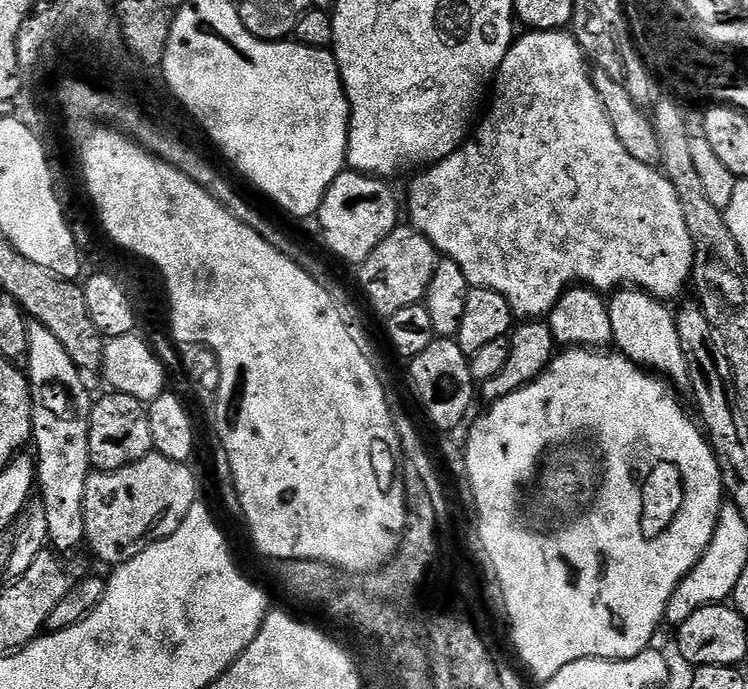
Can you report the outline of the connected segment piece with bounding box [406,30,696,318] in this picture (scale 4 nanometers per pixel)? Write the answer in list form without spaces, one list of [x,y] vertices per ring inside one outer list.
[[[528,30],[525,36],[513,39],[512,49],[506,54],[494,81],[496,101],[488,112],[488,117],[479,121],[478,127],[469,139],[452,156],[439,161],[427,169],[428,176],[420,176],[412,184],[406,200],[406,212],[412,215],[411,227],[424,233],[436,247],[437,253],[447,259],[458,262],[466,274],[469,285],[474,288],[489,288],[506,298],[516,318],[544,318],[551,312],[560,295],[573,286],[595,288],[601,294],[611,293],[625,286],[639,288],[649,292],[657,300],[672,302],[675,296],[684,292],[684,284],[689,283],[692,274],[692,263],[696,251],[686,226],[686,214],[682,214],[682,202],[678,190],[674,190],[663,171],[651,168],[636,153],[628,151],[626,145],[618,138],[614,126],[608,117],[606,106],[598,94],[590,75],[590,61],[584,48],[568,30],[555,32],[537,32]]]

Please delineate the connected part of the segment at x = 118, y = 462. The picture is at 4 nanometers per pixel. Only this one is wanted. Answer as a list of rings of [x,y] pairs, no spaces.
[[[111,390],[95,401],[90,424],[90,458],[93,469],[101,472],[122,470],[142,458],[153,455],[152,435],[150,434],[150,418],[145,401],[130,398],[130,394],[122,394]]]

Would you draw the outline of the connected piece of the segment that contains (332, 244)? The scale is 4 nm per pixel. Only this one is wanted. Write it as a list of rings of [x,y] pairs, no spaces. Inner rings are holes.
[[[351,170],[340,172],[338,178],[330,182],[320,203],[318,221],[329,250],[338,259],[353,266],[363,264],[401,223],[402,204],[396,201],[396,192],[388,184],[391,183],[387,179]]]

